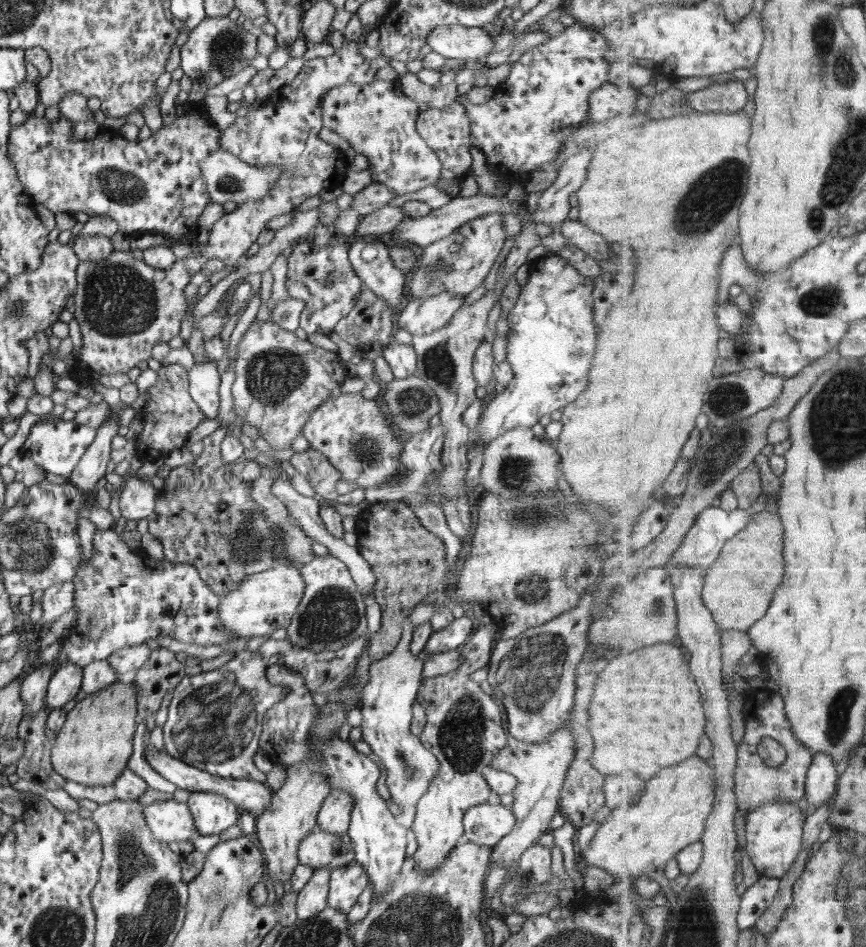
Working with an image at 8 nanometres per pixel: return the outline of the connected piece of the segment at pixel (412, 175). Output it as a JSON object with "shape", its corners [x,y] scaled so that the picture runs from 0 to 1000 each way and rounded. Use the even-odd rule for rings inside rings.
{"shape":[[[433,81],[423,90],[401,88],[387,92],[372,101],[370,114],[374,135],[389,139],[409,158],[425,167],[425,177],[435,193],[464,207],[507,192],[509,171],[482,140],[480,128],[486,113],[467,100],[461,84],[447,87]]]}

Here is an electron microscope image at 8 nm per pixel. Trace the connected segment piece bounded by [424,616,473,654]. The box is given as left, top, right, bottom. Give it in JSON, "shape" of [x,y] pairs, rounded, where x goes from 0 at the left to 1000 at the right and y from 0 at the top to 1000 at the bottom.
{"shape":[[[540,652],[525,653],[513,663],[498,668],[490,686],[497,691],[506,691],[516,686],[529,685],[543,672],[545,661],[545,655]]]}

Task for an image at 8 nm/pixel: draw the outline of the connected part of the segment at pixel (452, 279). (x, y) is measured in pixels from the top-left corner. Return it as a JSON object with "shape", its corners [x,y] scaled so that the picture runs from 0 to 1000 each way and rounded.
{"shape":[[[581,225],[554,228],[535,237],[515,251],[510,251],[508,254],[491,260],[487,264],[487,271],[482,273],[482,283],[478,284],[476,289],[472,289],[472,291],[469,289],[468,291],[468,310],[471,317],[497,315],[497,313],[517,307],[522,310],[529,310],[531,315],[537,315],[544,310],[544,308],[547,308],[554,300],[559,300],[561,290],[566,287],[568,279],[570,279],[570,275],[573,275],[573,271],[577,268],[577,264],[580,264],[582,254],[585,251],[584,245],[580,240],[580,234],[582,234]]]}

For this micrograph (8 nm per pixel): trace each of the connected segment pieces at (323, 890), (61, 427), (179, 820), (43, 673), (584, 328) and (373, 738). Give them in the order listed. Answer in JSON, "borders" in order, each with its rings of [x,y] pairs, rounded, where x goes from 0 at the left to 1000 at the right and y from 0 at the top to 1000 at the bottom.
{"borders":[[[[364,917],[360,927],[351,935],[345,943],[339,945],[342,949],[343,969],[356,970],[365,967],[379,958],[379,939],[382,917]]],[[[68,442],[67,445],[42,448],[37,450],[22,479],[28,484],[39,486],[52,499],[58,498],[58,501],[79,505],[85,494],[90,492],[92,483],[100,476],[103,469],[111,465],[111,458],[113,458],[113,454],[89,448],[87,445],[74,446]]],[[[196,845],[167,850],[169,872],[186,889],[215,889],[226,884],[224,865],[215,848]]],[[[48,701],[44,705],[33,707],[25,716],[23,737],[27,748],[33,752],[44,752],[52,746],[52,735],[58,715],[62,712],[65,701]]],[[[635,268],[629,271],[626,277],[619,278],[617,285],[611,287],[612,294],[607,299],[606,303],[602,306],[598,317],[591,325],[591,328],[587,332],[587,345],[589,346],[589,352],[587,353],[587,374],[585,380],[587,384],[591,388],[592,397],[591,401],[585,405],[584,411],[581,414],[574,416],[569,420],[561,431],[555,435],[554,444],[552,444],[552,450],[550,454],[543,459],[543,464],[550,464],[551,467],[559,470],[566,469],[575,459],[594,453],[596,451],[607,451],[613,452],[619,449],[621,446],[632,445],[633,438],[635,438],[640,433],[651,432],[654,428],[657,428],[658,424],[663,424],[666,421],[666,418],[678,409],[679,403],[679,394],[681,386],[684,385],[686,379],[686,367],[689,363],[689,352],[688,342],[686,341],[686,319],[685,319],[685,294],[677,294],[673,291],[666,284],[663,284],[654,273],[647,271],[643,268]]],[[[473,649],[462,658],[464,669],[456,685],[443,695],[428,700],[426,718],[419,727],[416,752],[418,782],[423,782],[448,814],[446,831],[453,838],[452,848],[457,849],[469,862],[476,863],[483,845],[497,832],[497,826],[508,813],[508,806],[485,784],[484,777],[473,773],[476,743],[482,740],[482,731],[488,717],[488,698],[476,691],[475,676],[477,659]]]]}

